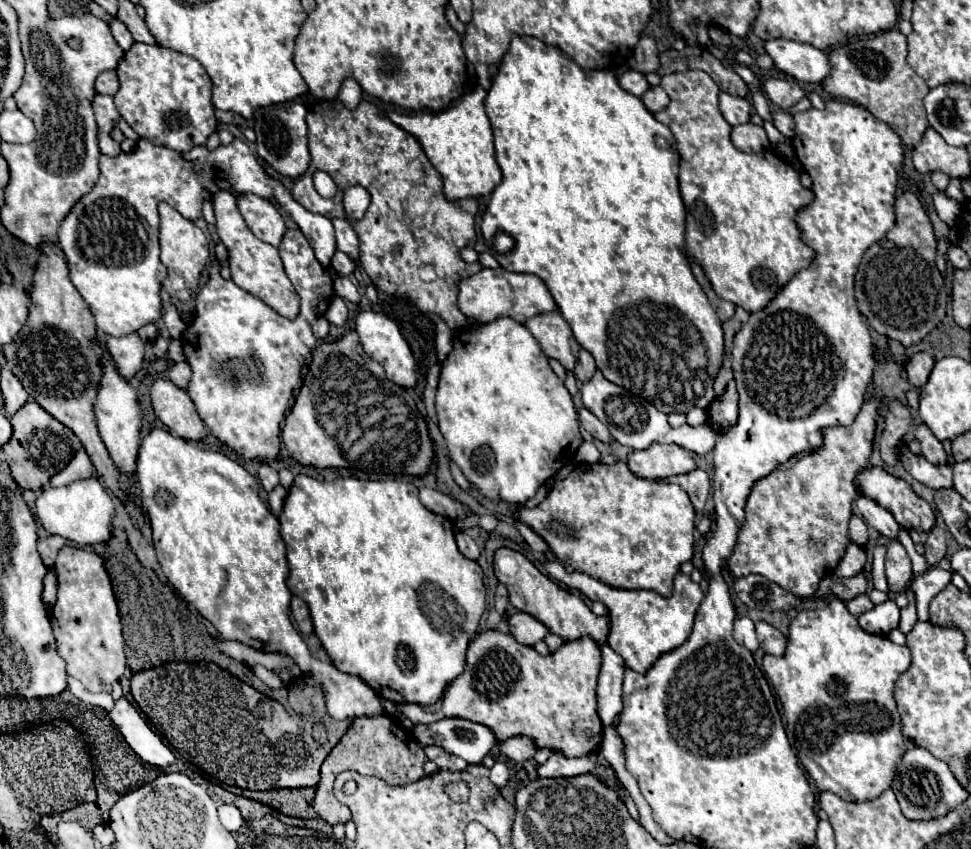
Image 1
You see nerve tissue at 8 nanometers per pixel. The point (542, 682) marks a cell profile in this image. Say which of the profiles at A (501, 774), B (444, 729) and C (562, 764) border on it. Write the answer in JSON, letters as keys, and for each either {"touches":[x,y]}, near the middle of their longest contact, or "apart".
{"A":"apart","B":{"touches":[464,719]},"C":{"touches":[573,756]}}

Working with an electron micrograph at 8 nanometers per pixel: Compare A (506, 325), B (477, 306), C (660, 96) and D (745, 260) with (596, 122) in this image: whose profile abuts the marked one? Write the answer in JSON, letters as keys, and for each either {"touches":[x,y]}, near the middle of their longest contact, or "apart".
{"A":"apart","B":{"touches":[538,277]},"C":{"touches":[646,107]},"D":{"touches":[677,182]}}

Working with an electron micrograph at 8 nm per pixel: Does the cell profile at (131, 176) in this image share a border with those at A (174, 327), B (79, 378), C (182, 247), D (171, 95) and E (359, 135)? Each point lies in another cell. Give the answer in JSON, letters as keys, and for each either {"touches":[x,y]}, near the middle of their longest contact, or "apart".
{"A":{"touches":[161,312]},"B":{"touches":[78,289]},"C":{"touches":[158,236]},"D":{"touches":[170,147]},"E":{"touches":[304,207]}}

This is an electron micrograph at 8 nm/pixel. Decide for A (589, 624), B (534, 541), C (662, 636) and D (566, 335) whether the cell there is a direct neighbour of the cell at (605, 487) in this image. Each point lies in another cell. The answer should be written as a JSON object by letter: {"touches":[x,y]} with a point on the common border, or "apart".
{"A":"apart","B":{"touches":[537,533]},"C":{"touches":[630,588]},"D":"apart"}

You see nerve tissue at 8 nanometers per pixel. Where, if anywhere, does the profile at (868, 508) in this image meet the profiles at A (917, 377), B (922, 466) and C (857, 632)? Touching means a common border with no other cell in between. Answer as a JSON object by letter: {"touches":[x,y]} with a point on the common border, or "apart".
{"A":"apart","B":"apart","C":"apart"}

